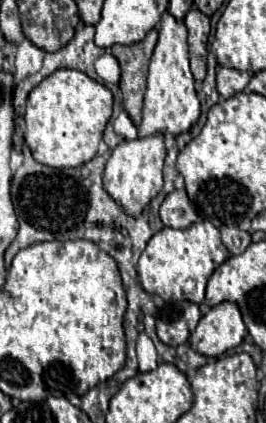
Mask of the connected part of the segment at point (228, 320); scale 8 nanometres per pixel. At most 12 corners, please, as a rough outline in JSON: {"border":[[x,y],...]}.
{"border":[[223,301],[201,317],[197,351],[217,357],[243,343],[237,305]]}

